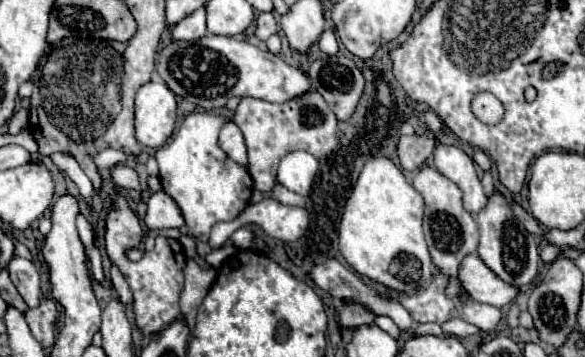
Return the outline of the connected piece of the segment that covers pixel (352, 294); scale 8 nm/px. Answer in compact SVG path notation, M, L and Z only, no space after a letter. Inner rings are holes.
M335 258L327 260L327 268L325 268L325 264L315 266L315 268L311 270L311 278L313 278L313 282L315 282L319 288L323 288L325 292L329 292L331 296L335 296L335 298L339 298L339 300L343 300L343 298L353 298L353 300L357 300L357 302L361 302L361 304L369 306L375 314L389 316L389 318L397 324L397 328L399 328L399 330L409 332L411 336L427 336L427 334L443 336L443 330L441 330L441 326L437 326L437 324L423 324L423 326L411 328L411 326L413 326L413 320L411 320L409 312L407 312L401 304L397 304L395 300L387 300L387 298L379 296L379 292L377 292L377 290L373 290L371 286L367 286L367 284L365 284L365 282L363 282L355 272L351 272L349 268L345 268L345 266L343 266L339 260L335 260Z

